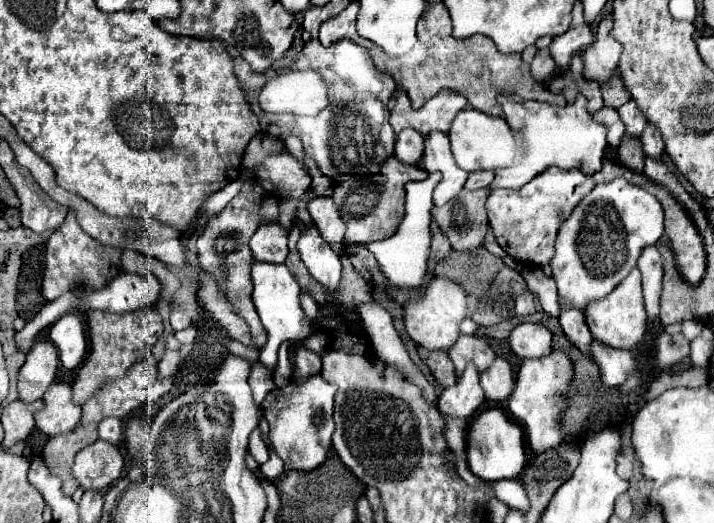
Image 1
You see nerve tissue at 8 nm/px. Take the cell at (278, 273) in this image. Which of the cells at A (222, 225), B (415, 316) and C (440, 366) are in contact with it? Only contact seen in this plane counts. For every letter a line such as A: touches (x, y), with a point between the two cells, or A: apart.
A: touches (255, 307)
B: apart
C: apart

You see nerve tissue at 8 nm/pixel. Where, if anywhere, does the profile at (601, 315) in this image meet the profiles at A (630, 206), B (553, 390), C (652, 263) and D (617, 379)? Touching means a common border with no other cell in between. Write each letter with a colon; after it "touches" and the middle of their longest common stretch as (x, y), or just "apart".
A: touches (612, 290)
B: apart
C: touches (642, 295)
D: touches (612, 346)

